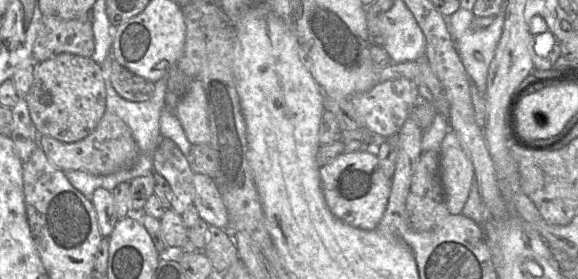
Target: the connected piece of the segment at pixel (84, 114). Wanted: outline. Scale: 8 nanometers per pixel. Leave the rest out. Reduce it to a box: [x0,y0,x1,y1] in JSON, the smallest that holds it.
[24,54,106,143]

